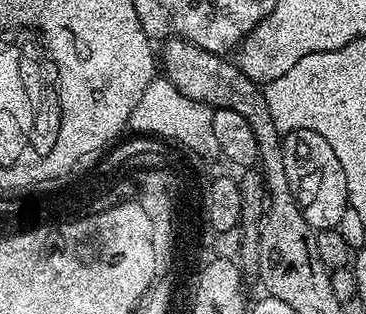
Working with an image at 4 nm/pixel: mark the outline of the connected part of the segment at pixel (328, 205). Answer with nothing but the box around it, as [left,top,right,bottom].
[282,130,350,230]

